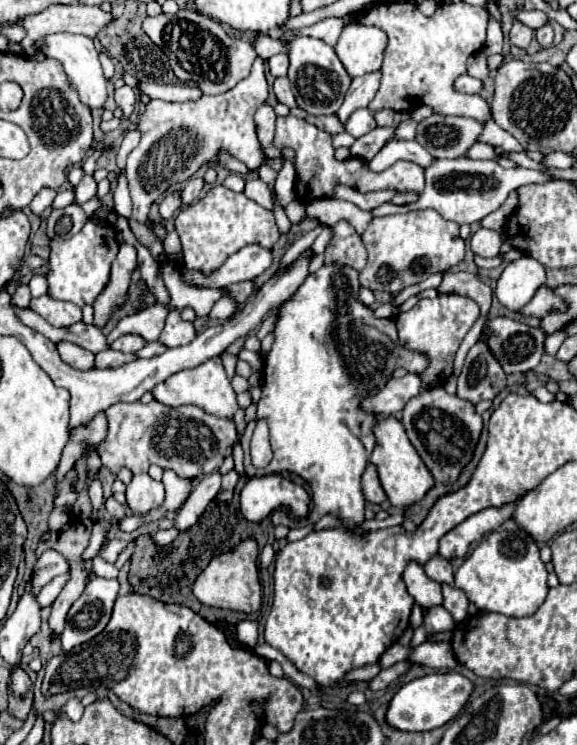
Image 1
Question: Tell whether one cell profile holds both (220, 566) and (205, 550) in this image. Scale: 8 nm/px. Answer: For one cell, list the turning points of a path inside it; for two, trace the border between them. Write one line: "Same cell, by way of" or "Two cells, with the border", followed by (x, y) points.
Two cells, with the border (197, 598), (193, 595), (191, 589), (196, 576), (216, 556), (230, 551), (237, 543), (240, 543), (247, 537)

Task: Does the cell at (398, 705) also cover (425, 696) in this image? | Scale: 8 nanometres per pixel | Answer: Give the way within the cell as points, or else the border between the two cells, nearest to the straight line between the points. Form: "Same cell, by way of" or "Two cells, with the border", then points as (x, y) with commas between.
Same cell, by way of (412, 700)

